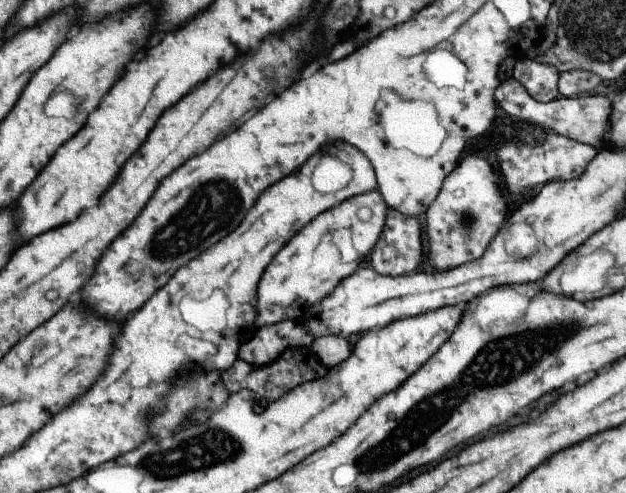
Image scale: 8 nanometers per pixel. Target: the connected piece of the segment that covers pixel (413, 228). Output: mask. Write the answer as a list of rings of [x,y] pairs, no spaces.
[[[387,207],[383,230],[381,230],[375,246],[371,248],[371,252],[367,255],[365,264],[379,276],[399,276],[413,272],[421,262],[422,236],[424,236],[422,220],[413,218],[413,216],[405,216],[402,212]]]

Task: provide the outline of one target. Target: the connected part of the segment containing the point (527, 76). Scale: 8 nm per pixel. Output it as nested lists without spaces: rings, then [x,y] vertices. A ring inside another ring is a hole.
[[[519,58],[514,61],[510,77],[517,80],[533,100],[546,103],[558,97],[556,86],[559,73],[553,66]]]

